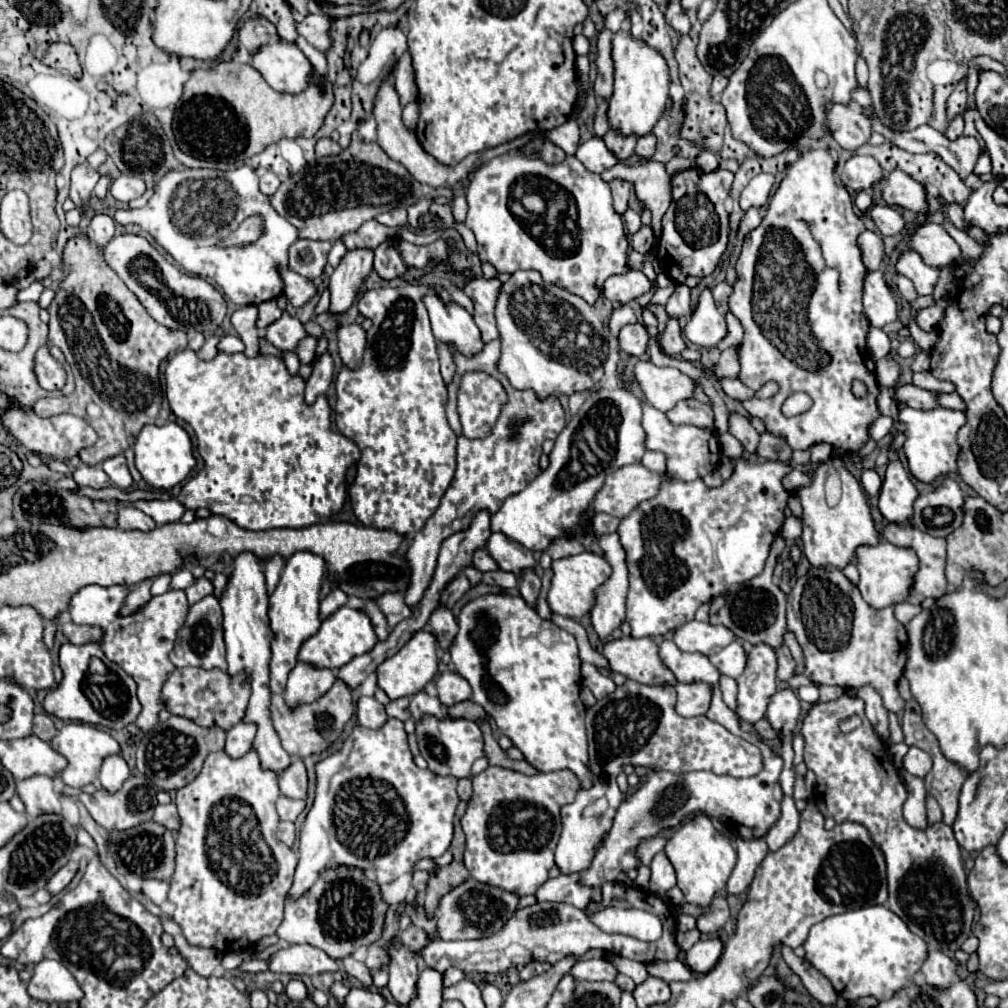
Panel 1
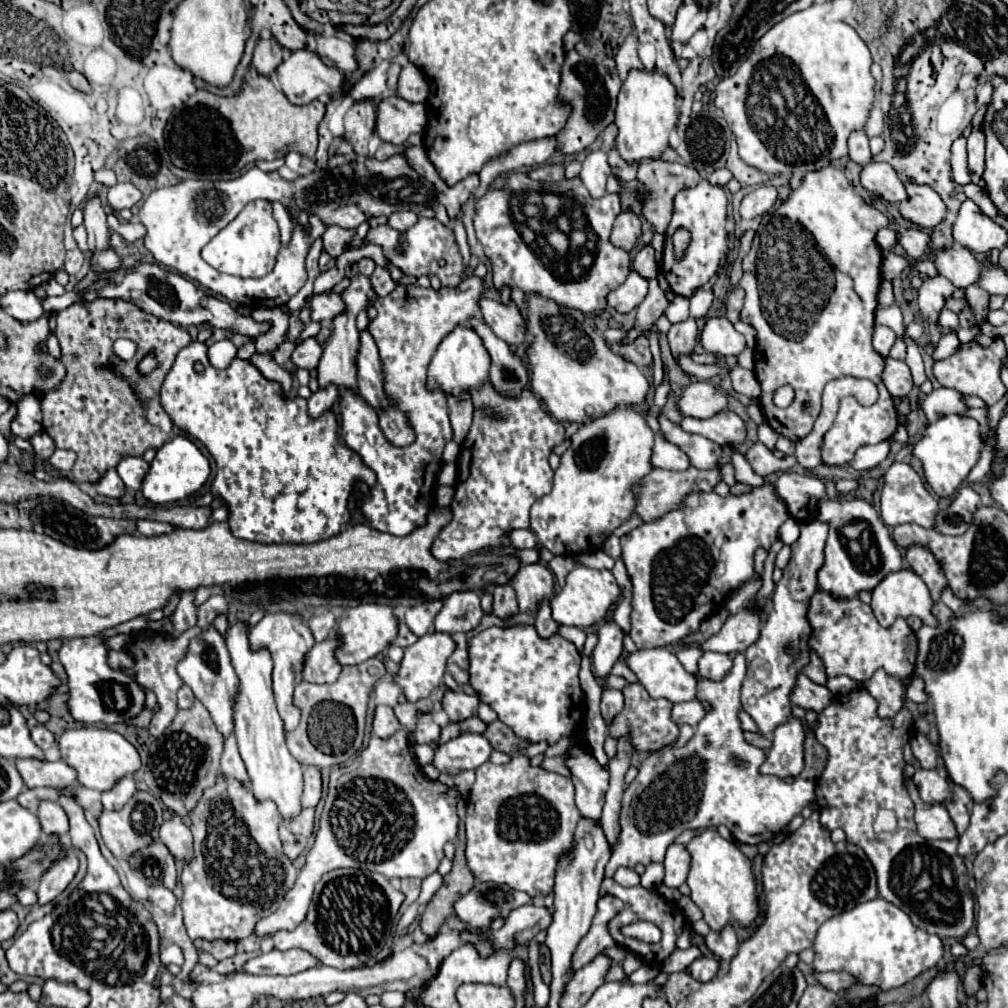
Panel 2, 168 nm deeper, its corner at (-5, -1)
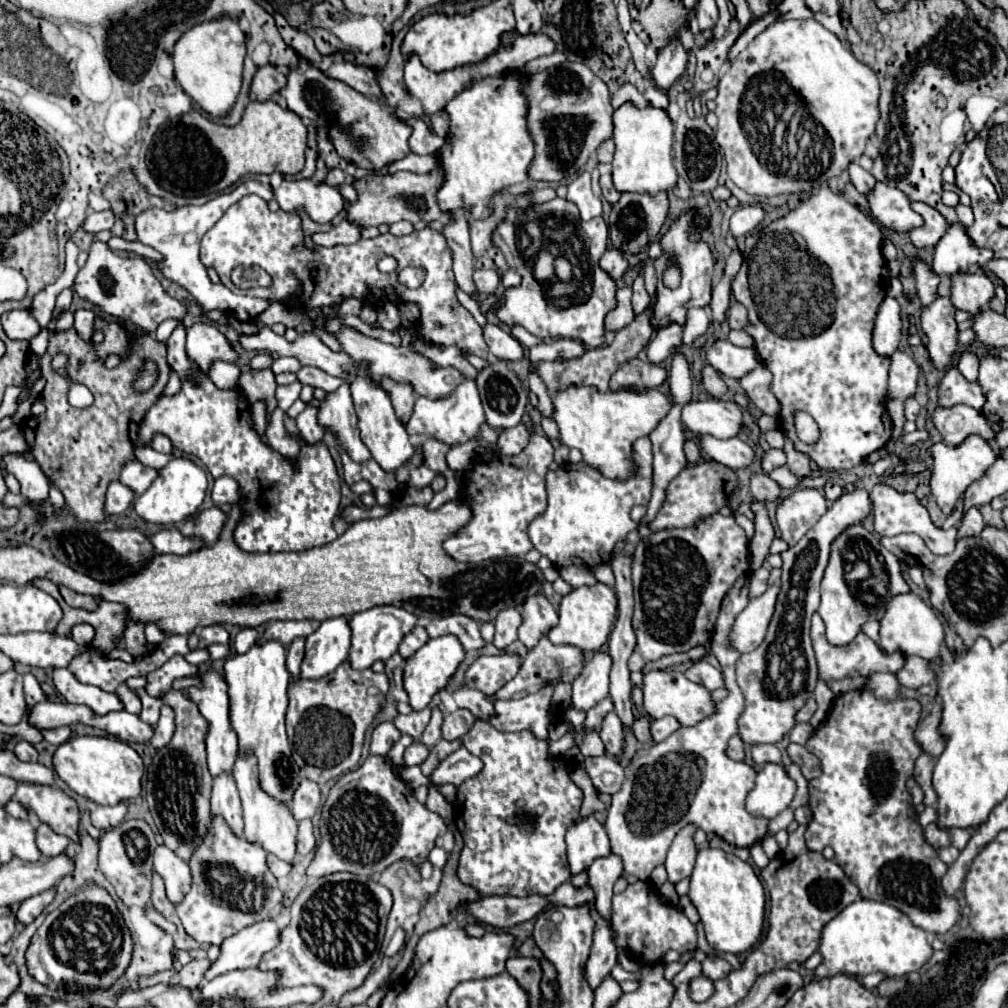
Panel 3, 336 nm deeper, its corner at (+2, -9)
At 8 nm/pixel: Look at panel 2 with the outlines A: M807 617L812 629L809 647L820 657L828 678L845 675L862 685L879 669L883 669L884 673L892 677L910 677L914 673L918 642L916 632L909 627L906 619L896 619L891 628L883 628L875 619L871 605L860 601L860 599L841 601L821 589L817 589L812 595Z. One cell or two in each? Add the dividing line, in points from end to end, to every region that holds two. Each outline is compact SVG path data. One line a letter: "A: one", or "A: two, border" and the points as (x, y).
A: one

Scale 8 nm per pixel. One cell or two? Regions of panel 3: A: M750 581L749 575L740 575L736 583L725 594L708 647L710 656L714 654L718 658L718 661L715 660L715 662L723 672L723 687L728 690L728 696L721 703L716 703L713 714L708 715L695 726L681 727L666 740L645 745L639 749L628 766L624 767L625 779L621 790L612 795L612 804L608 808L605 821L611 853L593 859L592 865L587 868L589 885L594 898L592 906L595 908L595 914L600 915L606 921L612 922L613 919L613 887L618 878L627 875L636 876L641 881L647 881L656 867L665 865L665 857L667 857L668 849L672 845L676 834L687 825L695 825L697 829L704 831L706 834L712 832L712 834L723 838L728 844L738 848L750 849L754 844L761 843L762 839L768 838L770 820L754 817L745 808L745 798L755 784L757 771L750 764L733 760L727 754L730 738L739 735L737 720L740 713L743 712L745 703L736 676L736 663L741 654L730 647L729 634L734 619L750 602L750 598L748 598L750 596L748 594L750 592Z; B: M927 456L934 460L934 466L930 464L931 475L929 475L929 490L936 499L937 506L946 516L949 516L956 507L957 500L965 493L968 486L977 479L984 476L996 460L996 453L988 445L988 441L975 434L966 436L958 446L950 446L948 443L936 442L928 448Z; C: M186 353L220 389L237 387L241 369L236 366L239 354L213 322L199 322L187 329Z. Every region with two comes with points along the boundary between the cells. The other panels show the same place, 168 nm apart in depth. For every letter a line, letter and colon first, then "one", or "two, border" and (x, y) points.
A: two, border (611, 853), (615, 853), (622, 860), (623, 874)
B: one
C: two, border (235, 363), (216, 359), (207, 369), (208, 373)

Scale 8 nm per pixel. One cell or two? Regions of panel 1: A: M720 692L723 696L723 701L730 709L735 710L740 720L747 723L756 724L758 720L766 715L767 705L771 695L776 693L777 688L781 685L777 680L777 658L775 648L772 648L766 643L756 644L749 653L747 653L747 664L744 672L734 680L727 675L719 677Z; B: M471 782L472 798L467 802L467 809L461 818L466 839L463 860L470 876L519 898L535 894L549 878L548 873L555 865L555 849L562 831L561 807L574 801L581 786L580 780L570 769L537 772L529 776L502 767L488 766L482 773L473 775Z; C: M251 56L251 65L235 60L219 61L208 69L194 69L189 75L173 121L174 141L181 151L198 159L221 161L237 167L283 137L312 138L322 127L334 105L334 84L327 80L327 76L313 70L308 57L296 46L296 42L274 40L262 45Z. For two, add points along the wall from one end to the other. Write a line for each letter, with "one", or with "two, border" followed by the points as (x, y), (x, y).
A: two, border (735, 680), (737, 685), (735, 709)
B: one
C: two, border (251, 65), (272, 88), (283, 92), (301, 91), (307, 85), (308, 76), (313, 70)

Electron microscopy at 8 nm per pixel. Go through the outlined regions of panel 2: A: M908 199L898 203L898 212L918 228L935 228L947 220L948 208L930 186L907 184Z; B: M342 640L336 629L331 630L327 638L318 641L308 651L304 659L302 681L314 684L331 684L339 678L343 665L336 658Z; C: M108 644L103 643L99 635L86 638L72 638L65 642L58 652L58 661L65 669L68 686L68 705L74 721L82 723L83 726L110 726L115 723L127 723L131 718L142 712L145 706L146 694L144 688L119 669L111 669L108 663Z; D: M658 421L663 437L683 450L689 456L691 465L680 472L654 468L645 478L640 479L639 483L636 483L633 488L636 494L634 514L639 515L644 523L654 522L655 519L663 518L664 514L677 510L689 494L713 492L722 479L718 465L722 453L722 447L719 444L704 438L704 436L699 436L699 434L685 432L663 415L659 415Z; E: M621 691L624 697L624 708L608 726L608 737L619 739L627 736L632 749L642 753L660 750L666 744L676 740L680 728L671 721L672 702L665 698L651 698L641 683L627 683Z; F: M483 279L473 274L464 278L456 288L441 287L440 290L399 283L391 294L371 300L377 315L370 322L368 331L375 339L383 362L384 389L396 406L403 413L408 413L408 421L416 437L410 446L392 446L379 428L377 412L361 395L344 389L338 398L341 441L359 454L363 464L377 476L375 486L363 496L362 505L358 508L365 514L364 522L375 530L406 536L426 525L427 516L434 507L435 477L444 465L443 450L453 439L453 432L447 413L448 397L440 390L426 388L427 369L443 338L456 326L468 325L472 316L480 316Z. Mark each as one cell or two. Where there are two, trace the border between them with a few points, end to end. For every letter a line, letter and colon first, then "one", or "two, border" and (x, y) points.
A: one
B: one
C: one
D: two, border (690, 466), (693, 465), (699, 469), (718, 466)
E: one
F: one

